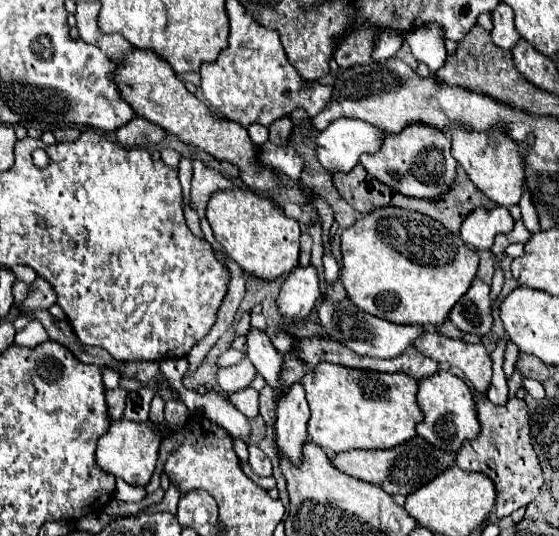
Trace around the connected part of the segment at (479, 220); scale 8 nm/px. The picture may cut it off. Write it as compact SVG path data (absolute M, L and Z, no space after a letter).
M478 207L462 223L460 237L472 249L488 251L490 245L494 243L494 237L500 233L510 233L512 227L514 219L510 217L506 207L494 207L494 209Z

